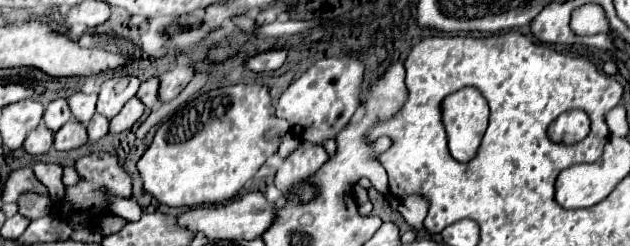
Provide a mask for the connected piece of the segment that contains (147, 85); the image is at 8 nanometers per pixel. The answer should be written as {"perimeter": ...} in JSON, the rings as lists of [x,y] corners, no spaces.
{"perimeter":[[[152,77],[152,79],[144,81],[144,83],[140,85],[136,97],[144,103],[146,109],[154,109],[154,107],[158,107],[158,105],[160,105],[160,103],[158,103],[158,79]]]}

